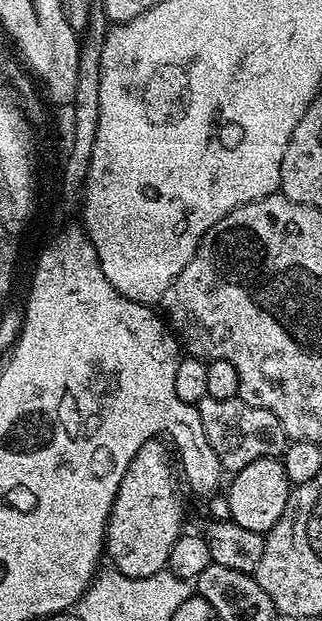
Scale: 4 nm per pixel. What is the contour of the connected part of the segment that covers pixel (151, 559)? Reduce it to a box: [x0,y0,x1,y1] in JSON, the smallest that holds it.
[105,439,184,579]

